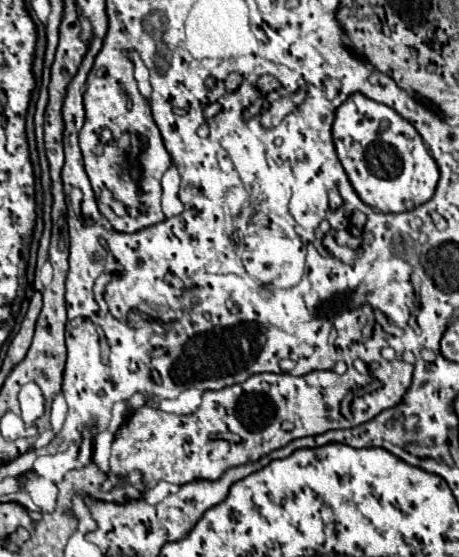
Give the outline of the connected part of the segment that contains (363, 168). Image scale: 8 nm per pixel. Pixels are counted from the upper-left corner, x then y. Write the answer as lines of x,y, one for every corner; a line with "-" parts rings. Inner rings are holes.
354,92
348,96
346,102
342,102
336,108
334,124
332,124
332,138
334,138
334,148
338,154
338,160
342,168
348,174
348,180
360,200
372,208
378,208
378,212
406,212
412,210
424,202
428,202
436,190
438,184
438,166
430,152
426,150
422,136
416,132
416,128
404,120
396,110
392,110
386,104
374,102
368,96
-
378,124
388,124
386,128
378,128

